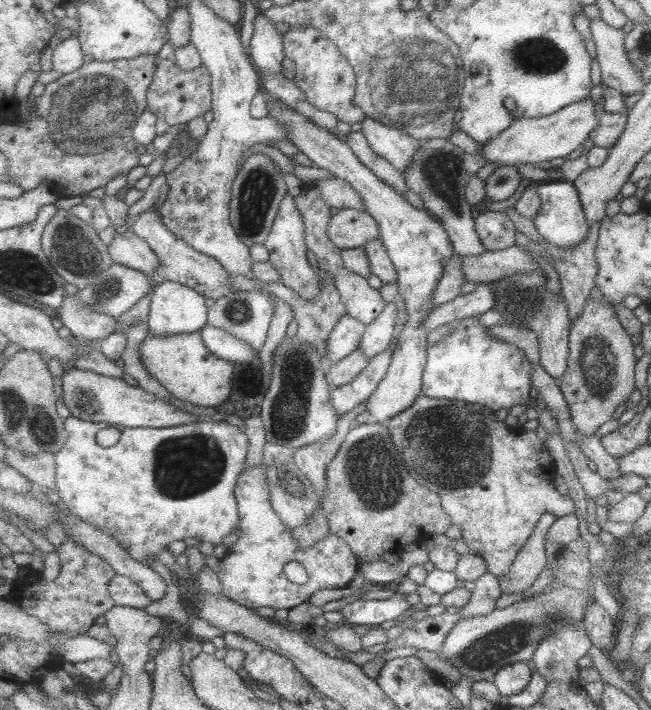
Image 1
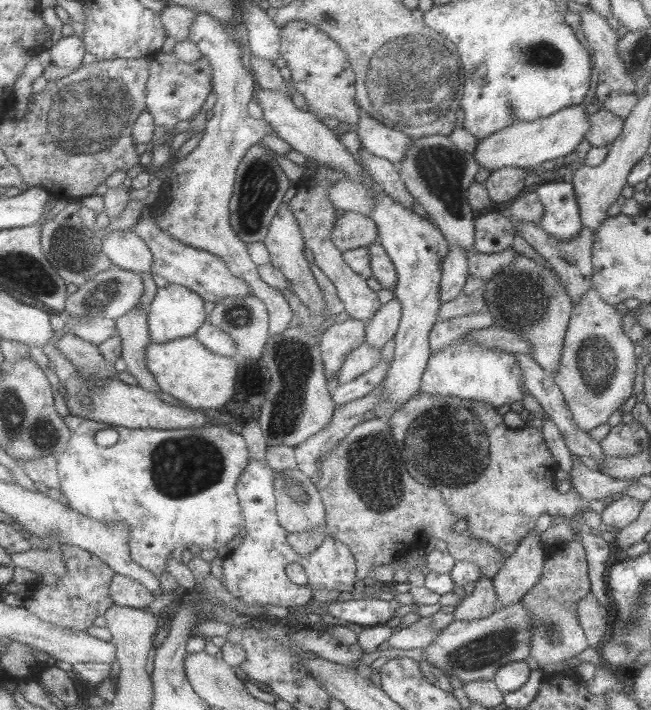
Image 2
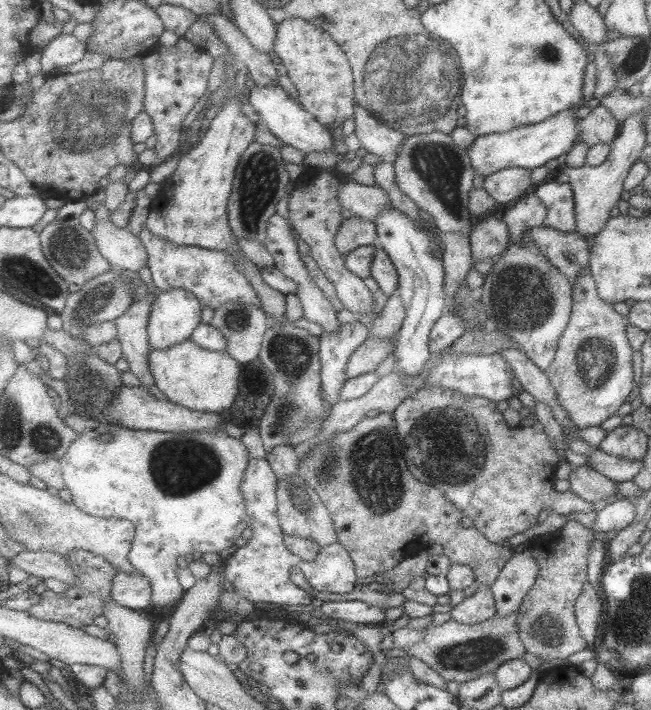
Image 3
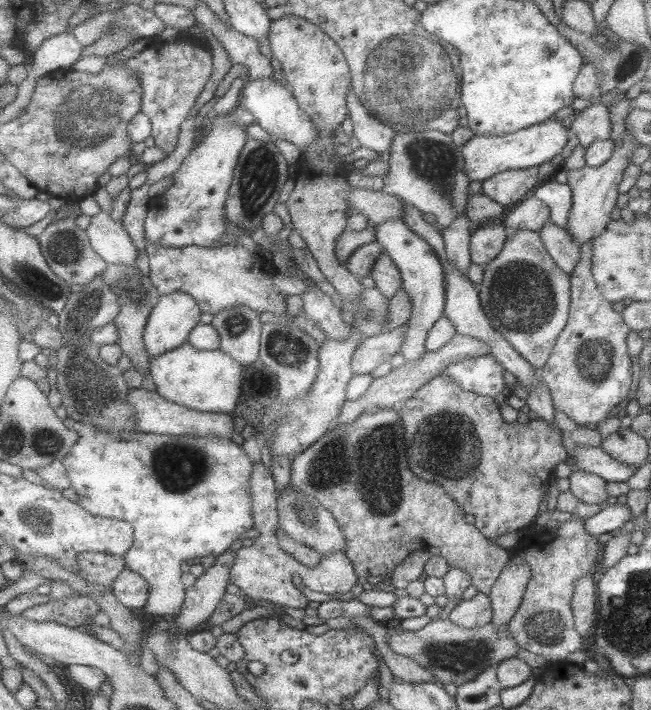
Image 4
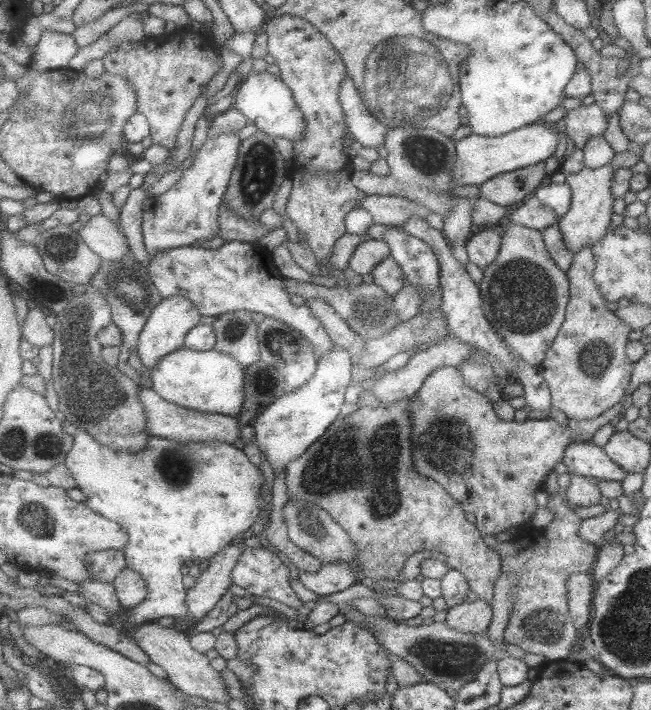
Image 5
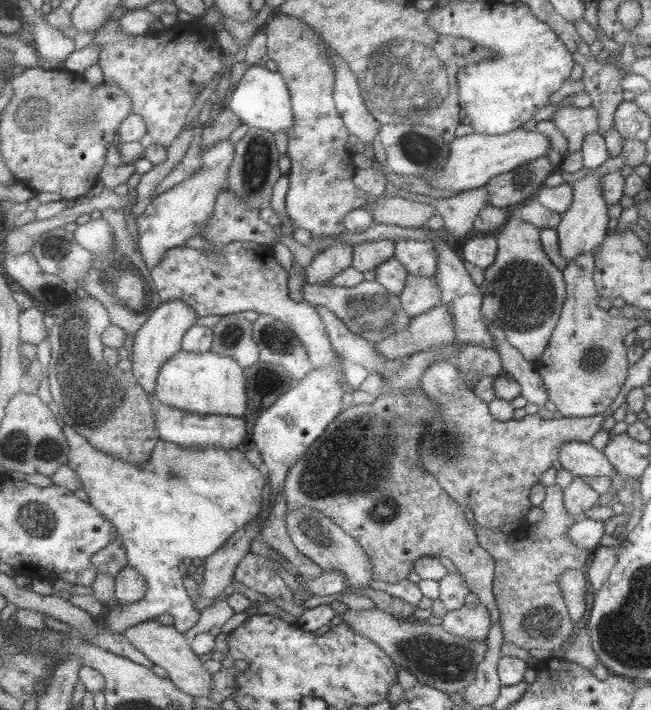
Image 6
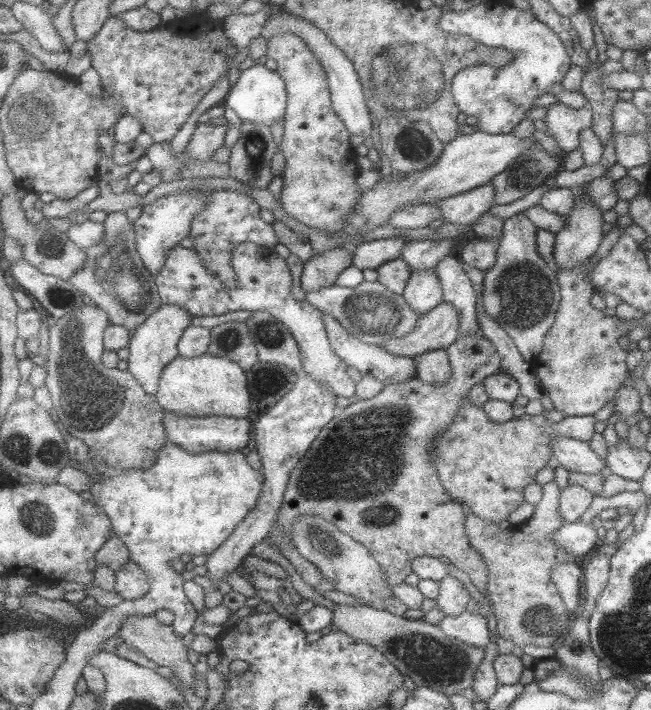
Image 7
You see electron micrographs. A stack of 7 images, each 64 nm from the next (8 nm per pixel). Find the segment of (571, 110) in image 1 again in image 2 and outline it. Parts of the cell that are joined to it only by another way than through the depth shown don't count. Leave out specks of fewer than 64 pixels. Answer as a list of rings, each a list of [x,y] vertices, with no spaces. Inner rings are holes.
[[[573,105],[545,118],[517,120],[511,126],[479,139],[472,152],[474,161],[481,168],[493,172],[503,167],[535,169],[545,160],[567,156],[583,140],[589,128],[588,116],[583,113],[583,109],[581,105]]]

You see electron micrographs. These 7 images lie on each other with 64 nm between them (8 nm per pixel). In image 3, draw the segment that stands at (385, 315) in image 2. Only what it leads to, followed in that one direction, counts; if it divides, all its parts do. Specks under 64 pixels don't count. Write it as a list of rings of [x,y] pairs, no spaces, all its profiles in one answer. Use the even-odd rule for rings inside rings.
[[[397,291],[387,300],[387,303],[381,311],[381,315],[377,317],[374,325],[370,326],[370,337],[381,338],[381,340],[393,338],[395,334],[399,333],[404,316],[405,307],[399,296],[399,291]]]

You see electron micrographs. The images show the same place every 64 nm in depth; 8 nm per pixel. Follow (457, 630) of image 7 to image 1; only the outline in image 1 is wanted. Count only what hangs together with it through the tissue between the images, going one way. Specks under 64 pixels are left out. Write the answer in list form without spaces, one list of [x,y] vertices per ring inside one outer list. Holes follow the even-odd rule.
[[[487,571],[474,580],[469,600],[459,608],[459,613],[463,619],[485,616],[495,609],[500,594],[498,577]]]

